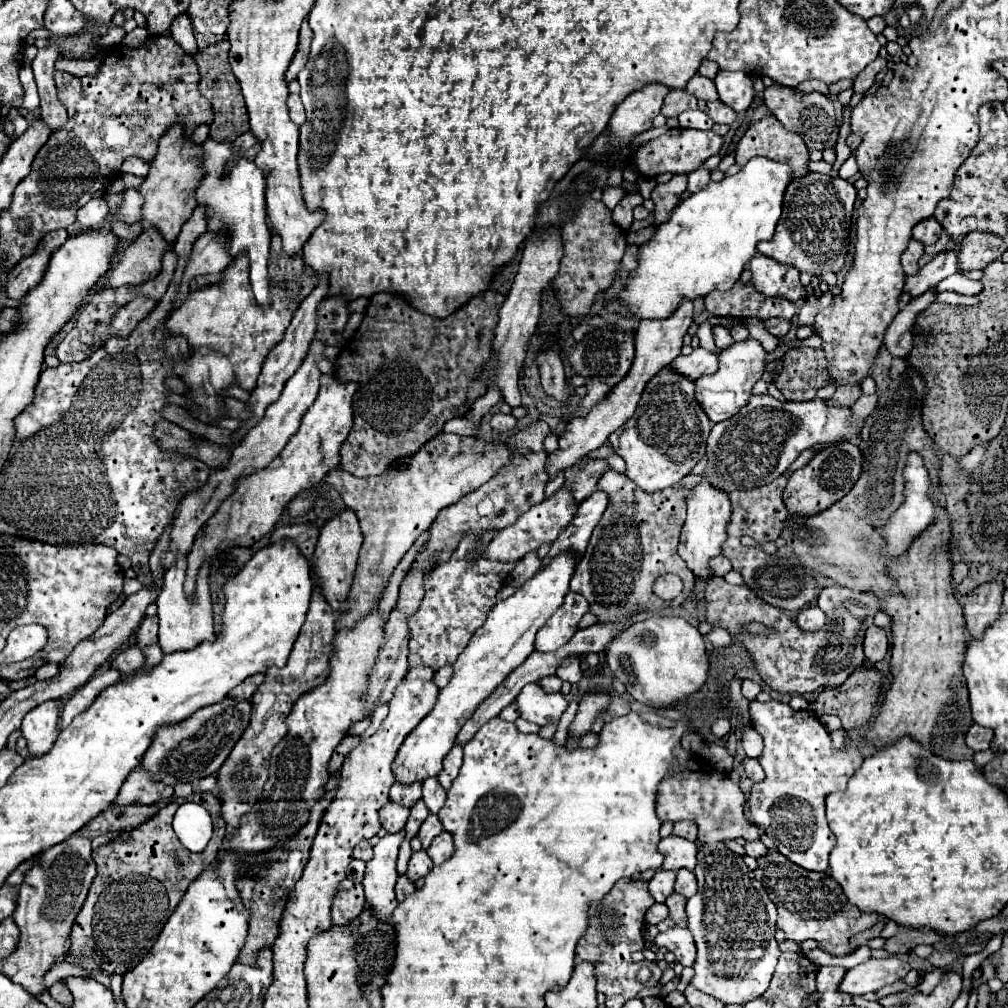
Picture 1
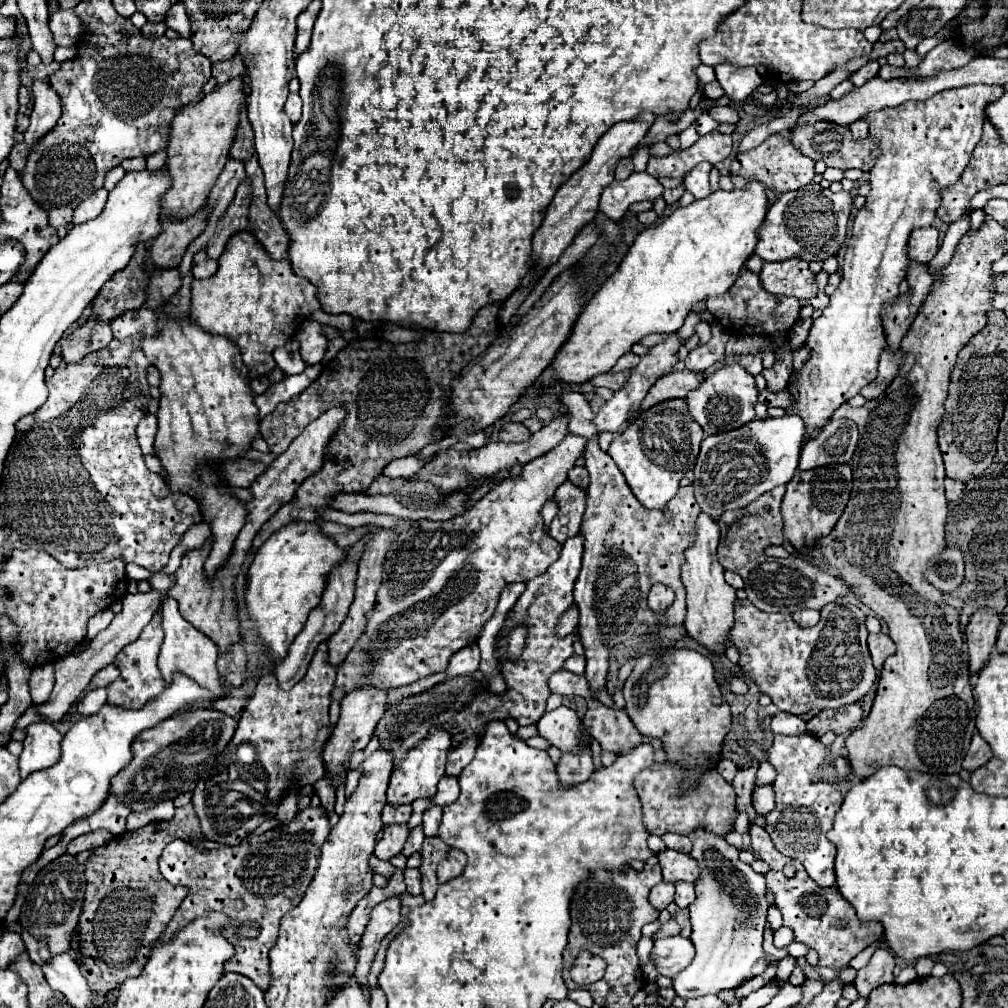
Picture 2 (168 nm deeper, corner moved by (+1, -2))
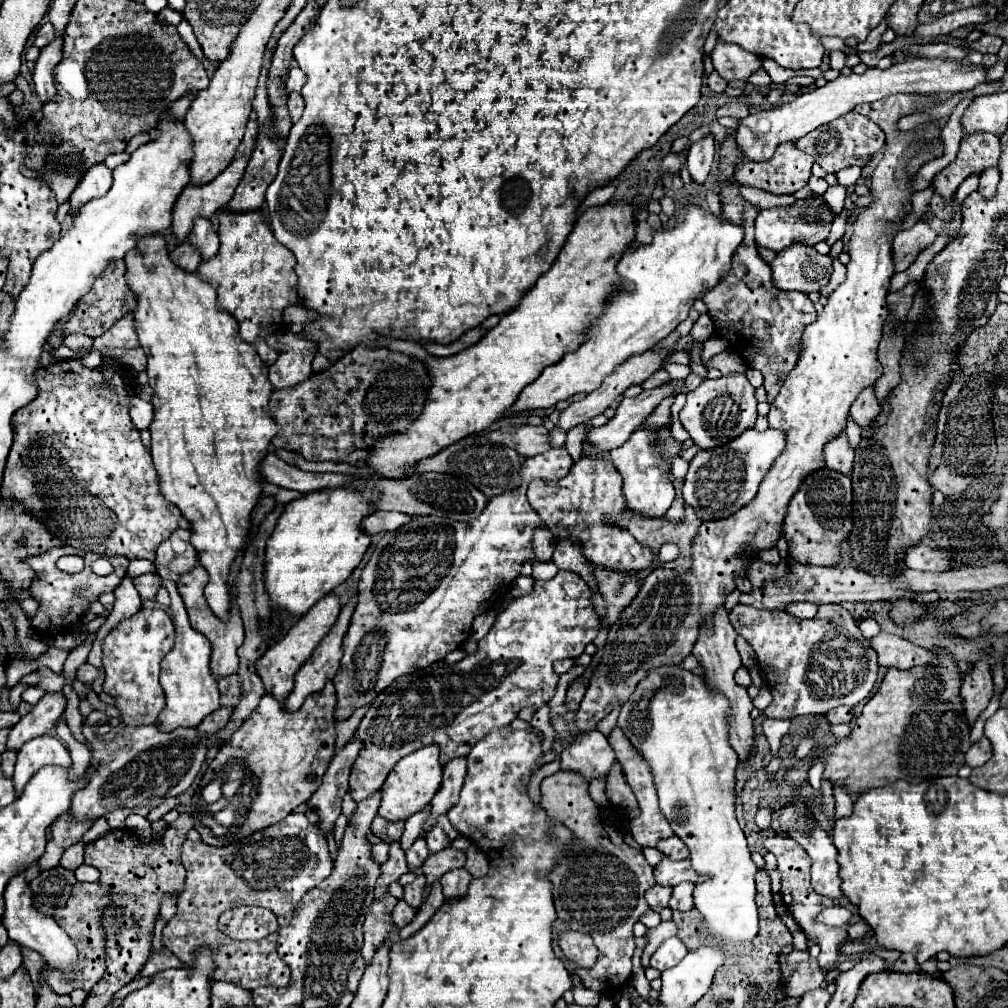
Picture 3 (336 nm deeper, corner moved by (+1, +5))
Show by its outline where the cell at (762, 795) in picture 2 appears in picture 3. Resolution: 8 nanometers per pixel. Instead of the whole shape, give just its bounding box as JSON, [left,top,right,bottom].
[756,807,774,829]

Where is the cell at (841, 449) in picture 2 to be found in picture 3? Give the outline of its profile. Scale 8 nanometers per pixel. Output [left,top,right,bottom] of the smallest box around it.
[824,431,854,475]

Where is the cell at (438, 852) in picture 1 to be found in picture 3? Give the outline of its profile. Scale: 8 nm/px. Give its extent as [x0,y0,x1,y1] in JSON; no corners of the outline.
[440,867,472,899]

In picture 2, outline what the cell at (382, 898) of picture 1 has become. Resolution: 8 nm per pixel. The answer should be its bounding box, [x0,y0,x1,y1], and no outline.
[354,898,402,992]

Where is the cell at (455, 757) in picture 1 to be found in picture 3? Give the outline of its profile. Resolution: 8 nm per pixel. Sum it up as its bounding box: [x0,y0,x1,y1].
[400,805,430,851]

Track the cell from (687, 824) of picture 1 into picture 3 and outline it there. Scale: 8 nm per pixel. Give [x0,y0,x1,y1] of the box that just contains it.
[656,835,688,859]

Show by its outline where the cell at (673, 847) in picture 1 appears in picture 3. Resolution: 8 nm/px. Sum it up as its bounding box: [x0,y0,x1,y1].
[654,857,702,887]

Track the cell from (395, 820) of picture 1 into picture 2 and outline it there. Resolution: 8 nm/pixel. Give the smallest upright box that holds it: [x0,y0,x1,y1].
[374,824,408,862]

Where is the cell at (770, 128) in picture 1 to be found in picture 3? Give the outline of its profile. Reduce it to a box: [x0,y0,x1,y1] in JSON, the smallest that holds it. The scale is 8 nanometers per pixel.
[734,143,814,195]

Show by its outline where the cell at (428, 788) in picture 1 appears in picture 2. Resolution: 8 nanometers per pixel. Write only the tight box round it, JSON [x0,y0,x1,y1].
[424,806,442,836]

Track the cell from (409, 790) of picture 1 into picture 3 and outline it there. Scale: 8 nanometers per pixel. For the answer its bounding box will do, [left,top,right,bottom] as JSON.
[372,815,404,841]

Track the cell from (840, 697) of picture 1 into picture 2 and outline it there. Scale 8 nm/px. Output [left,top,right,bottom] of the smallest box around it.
[806,702,862,736]

